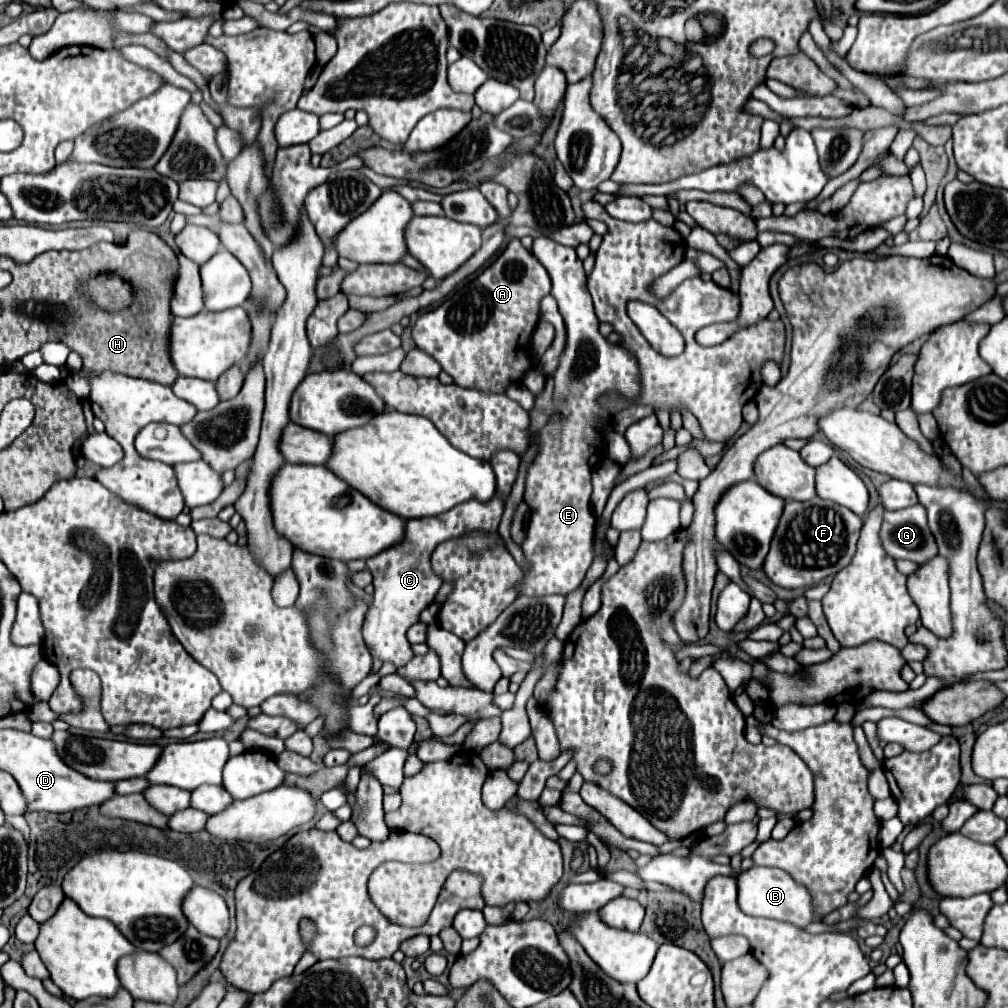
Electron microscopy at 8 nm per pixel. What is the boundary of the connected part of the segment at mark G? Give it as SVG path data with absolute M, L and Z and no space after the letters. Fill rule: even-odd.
M921 505L885 511L879 539L885 553L893 559L925 563L937 555L937 545L927 525L927 511Z

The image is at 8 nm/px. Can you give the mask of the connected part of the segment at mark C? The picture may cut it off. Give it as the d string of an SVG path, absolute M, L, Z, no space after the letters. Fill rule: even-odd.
M495 495L491 501L487 501L487 505L479 505L479 501L467 501L463 505L455 505L451 513L441 513L439 517L409 519L405 523L405 537L399 545L379 553L379 557L367 559L367 569L373 573L375 593L373 605L369 607L363 623L363 639L373 657L391 661L397 667L403 667L413 659L413 651L405 633L413 623L419 621L421 611L435 601L435 595L443 583L443 579L431 569L431 553L439 543L455 539L463 533L497 533L503 507L503 499Z

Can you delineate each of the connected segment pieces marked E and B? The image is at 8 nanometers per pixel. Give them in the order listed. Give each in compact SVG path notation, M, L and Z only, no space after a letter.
M535 237L531 253L541 261L551 277L551 295L557 299L559 311L567 325L567 345L559 361L559 369L547 377L545 391L535 397L535 407L531 411L531 437L539 439L541 451L529 467L525 483L525 503L531 507L531 521L521 549L529 561L529 569L525 569L525 579L519 587L519 595L569 595L583 583L585 573L593 561L595 515L591 511L591 469L603 455L603 437L597 429L597 421L599 417L609 417L597 399L607 391L619 391L627 399L639 397L639 371L635 357L631 357L629 351L609 343L599 333L599 319L595 317L593 301L585 285L587 277L583 263L575 249L565 247L549 237Z
M751 867L747 871L741 871L737 877L737 901L739 909L743 913L753 915L753 917L767 917L767 919L777 919L777 921L787 921L793 923L795 927L805 927L813 921L813 905L811 905L811 895L807 889L799 883L795 883L785 871L775 869L775 867Z

